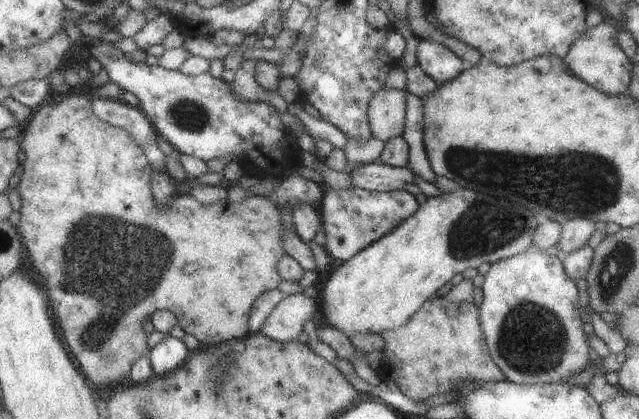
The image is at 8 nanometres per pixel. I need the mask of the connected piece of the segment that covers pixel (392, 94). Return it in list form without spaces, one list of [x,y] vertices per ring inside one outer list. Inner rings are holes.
[[[385,83],[371,96],[366,107],[366,118],[373,138],[385,143],[400,135],[404,126],[405,93],[405,89]]]

